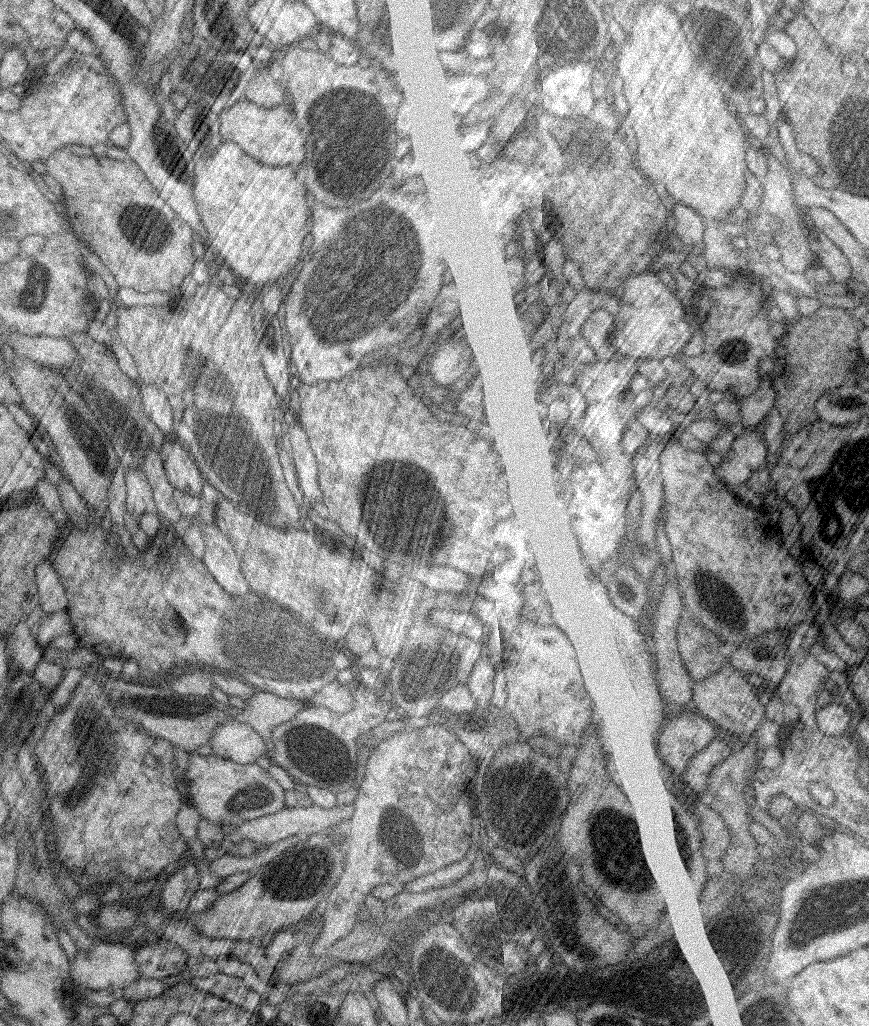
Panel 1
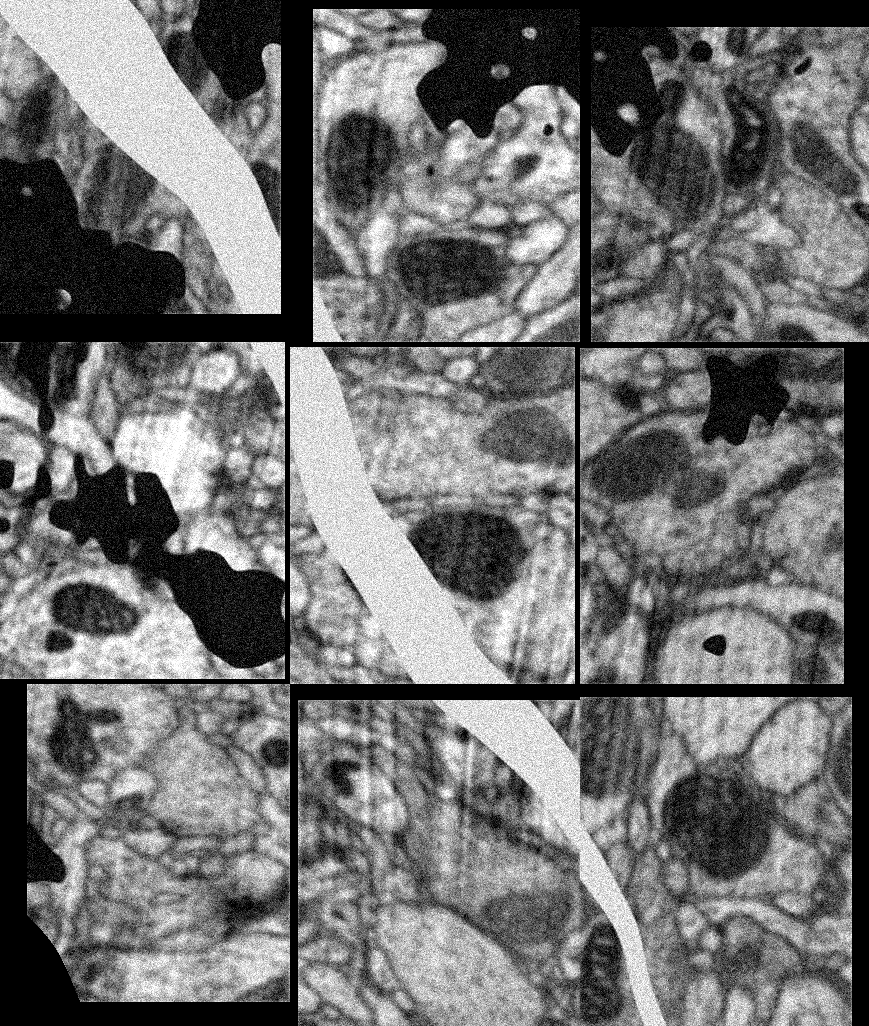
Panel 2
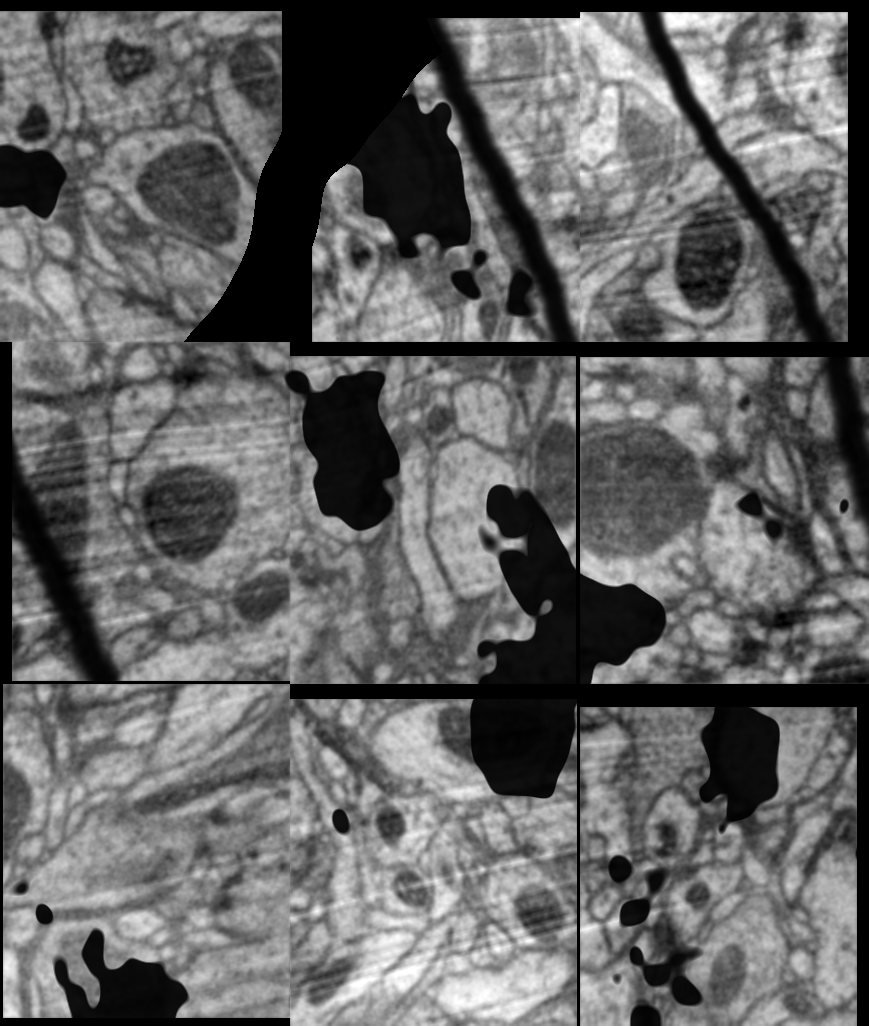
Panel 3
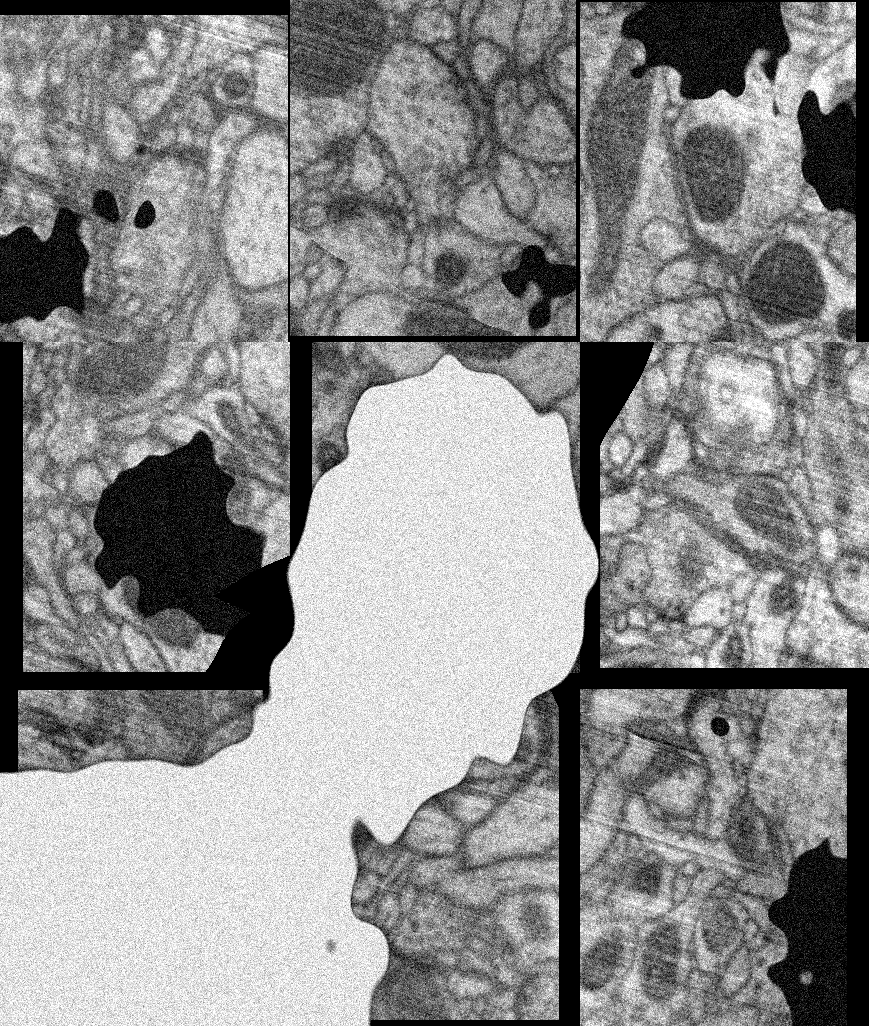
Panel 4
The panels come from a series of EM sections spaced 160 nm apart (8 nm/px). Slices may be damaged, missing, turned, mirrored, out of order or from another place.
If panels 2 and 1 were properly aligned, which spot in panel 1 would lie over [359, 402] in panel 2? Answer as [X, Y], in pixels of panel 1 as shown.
[435, 695]

